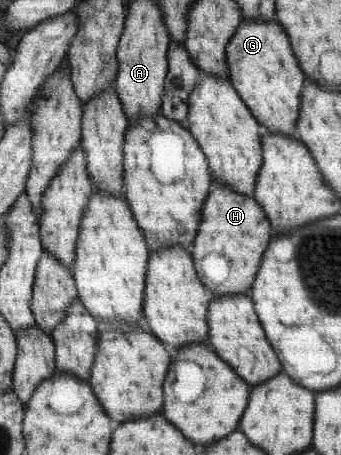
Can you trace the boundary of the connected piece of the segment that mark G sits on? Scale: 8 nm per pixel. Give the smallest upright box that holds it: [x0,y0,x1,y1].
[226,18,306,137]

